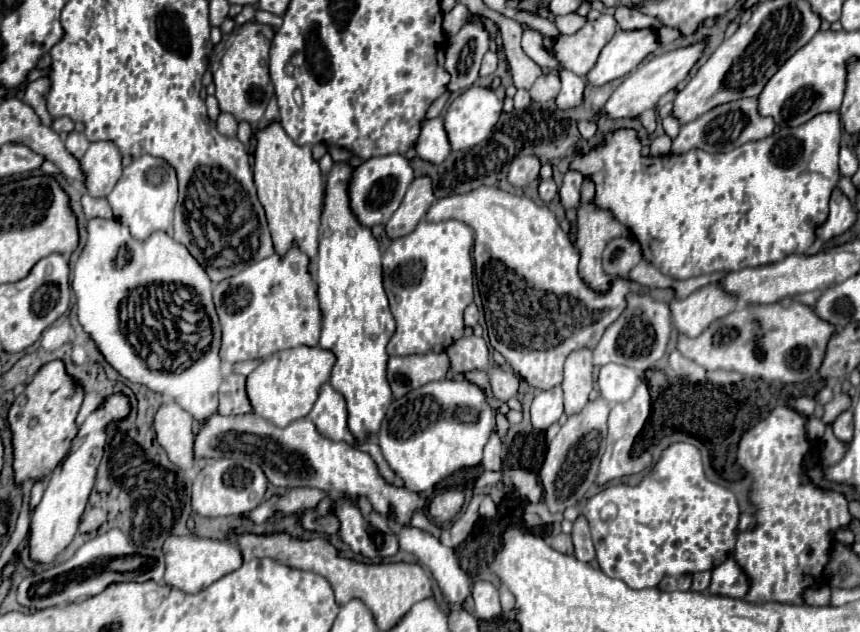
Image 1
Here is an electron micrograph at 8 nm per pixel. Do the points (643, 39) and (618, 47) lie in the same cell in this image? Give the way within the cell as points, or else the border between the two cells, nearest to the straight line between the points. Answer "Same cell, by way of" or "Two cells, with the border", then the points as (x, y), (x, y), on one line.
Same cell, by way of (629, 40)

